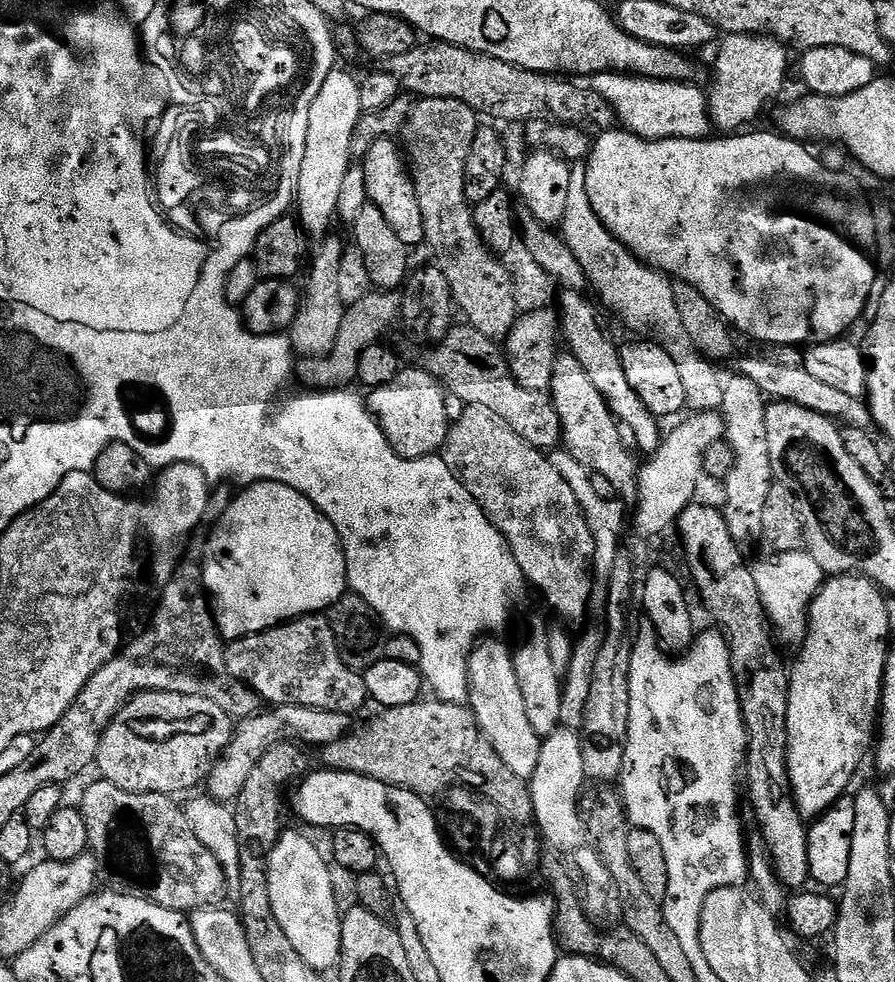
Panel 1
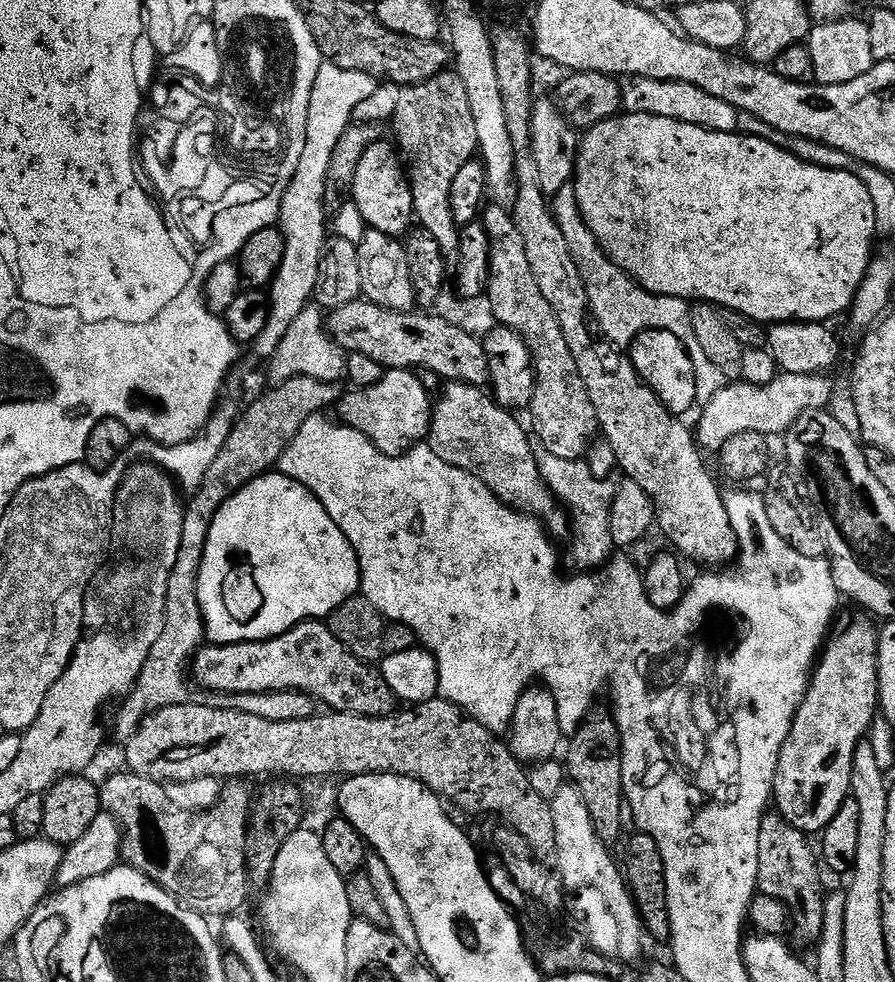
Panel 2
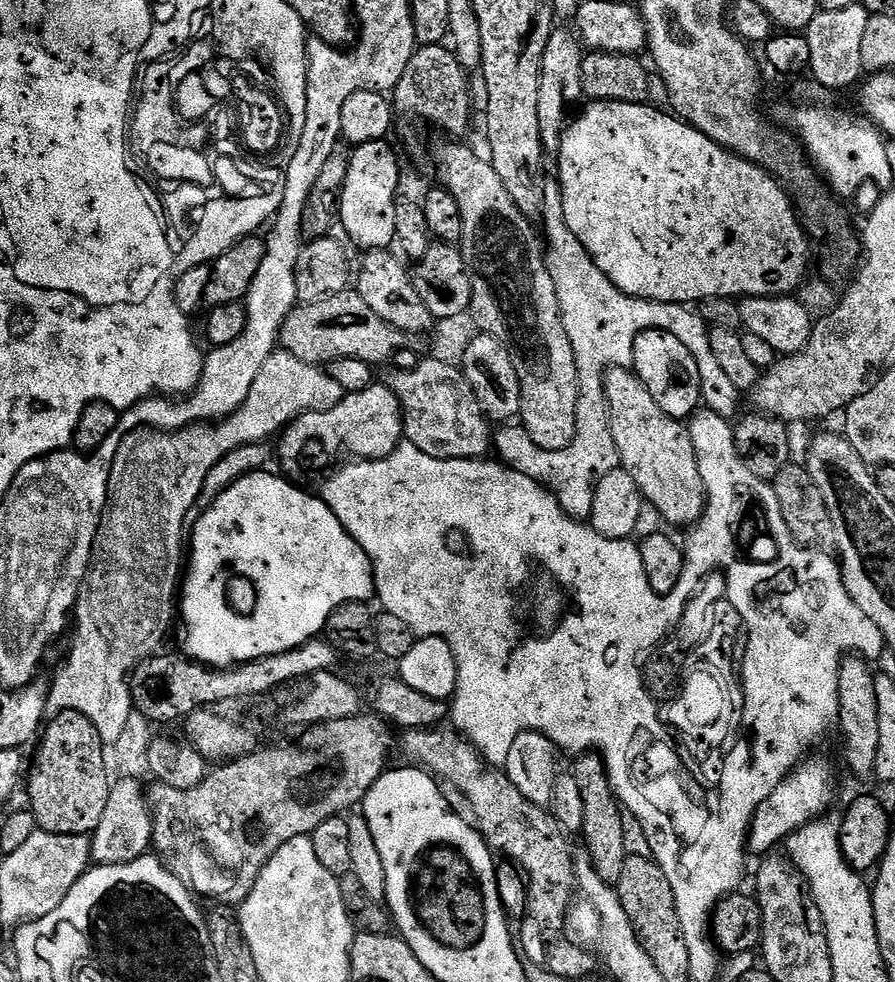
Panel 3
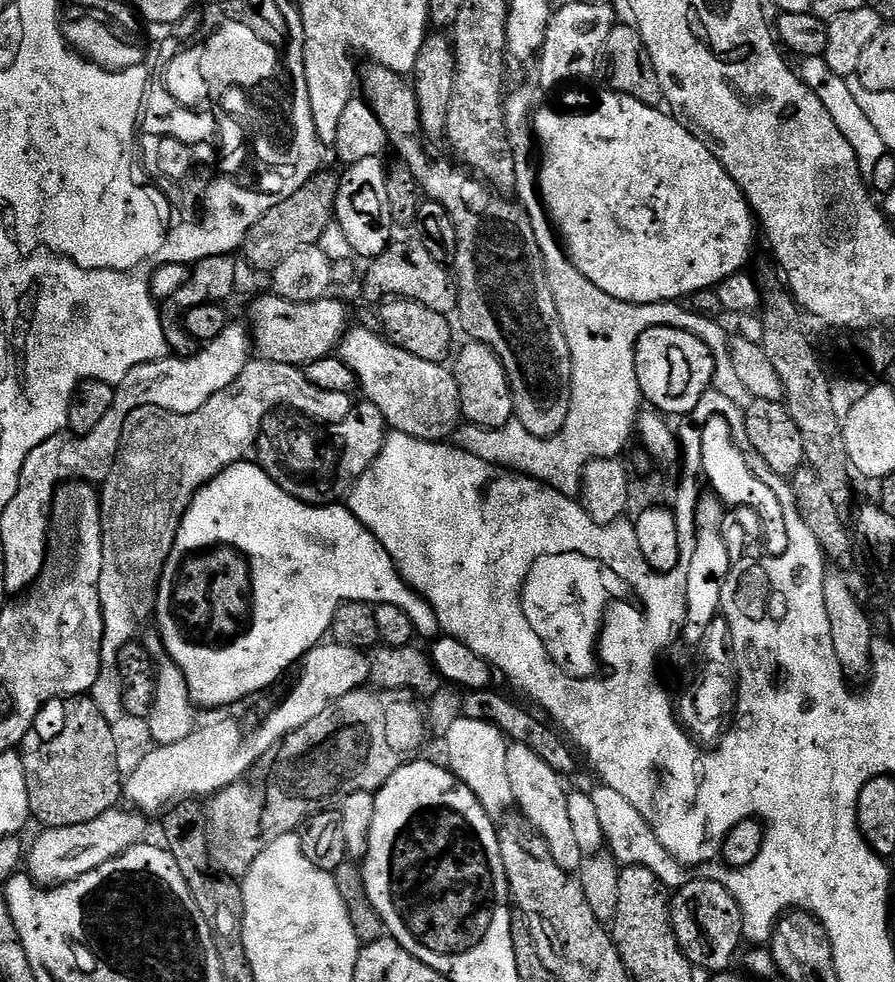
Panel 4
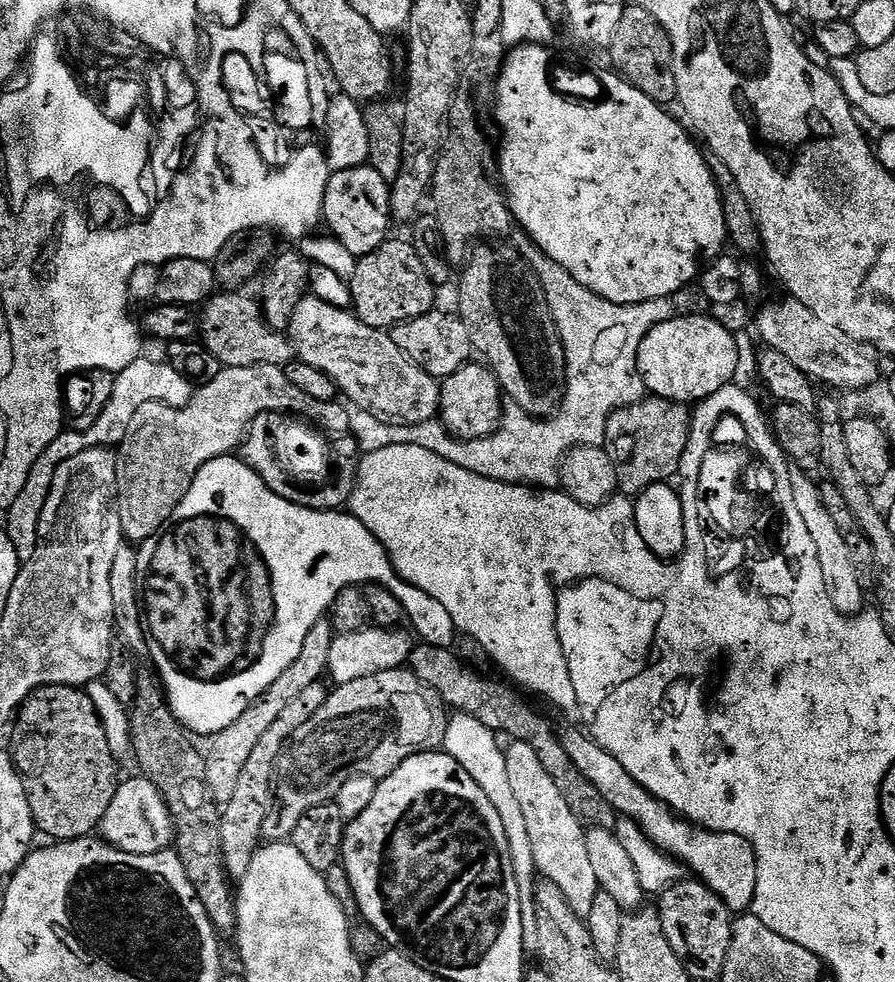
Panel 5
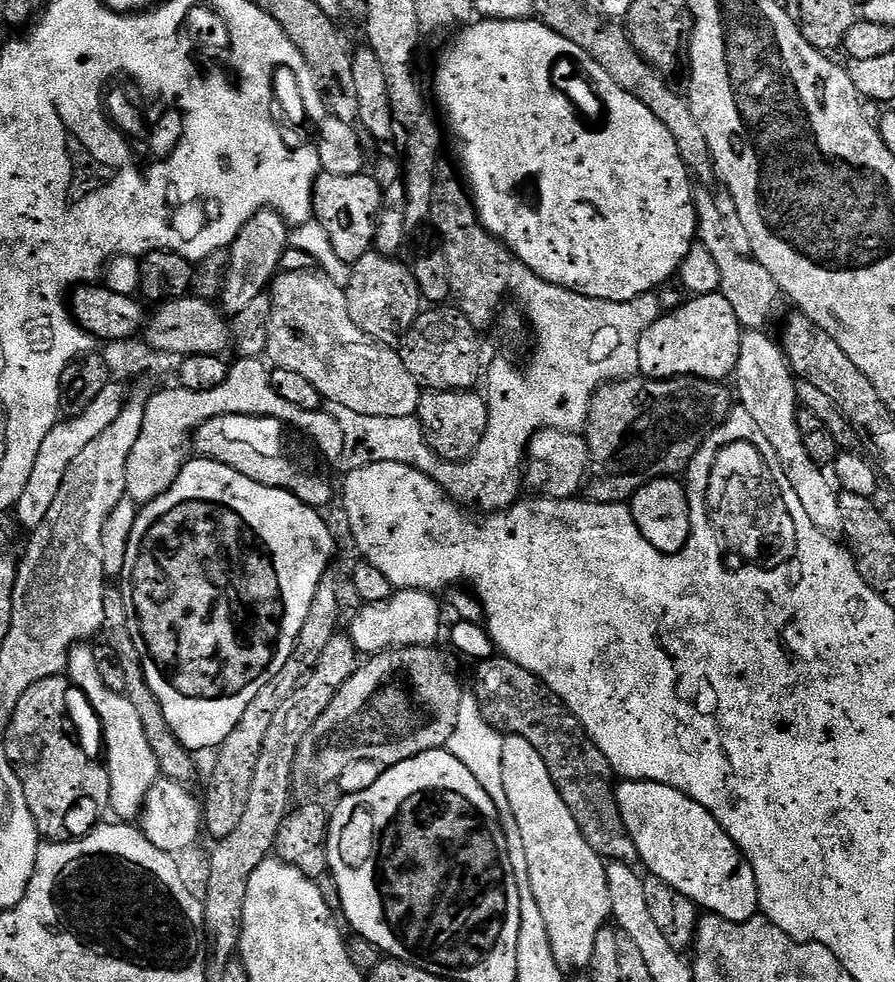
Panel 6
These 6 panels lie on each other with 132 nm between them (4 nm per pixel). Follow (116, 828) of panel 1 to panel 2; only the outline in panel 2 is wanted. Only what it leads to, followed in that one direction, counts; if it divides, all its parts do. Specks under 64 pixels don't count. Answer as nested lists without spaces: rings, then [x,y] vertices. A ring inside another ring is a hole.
[[[123,770],[117,776],[109,778],[105,784],[99,785],[100,790],[100,806],[101,809],[107,815],[112,816],[119,822],[120,831],[122,833],[122,841],[120,843],[120,854],[123,863],[127,867],[138,870],[142,874],[146,874],[146,878],[150,878],[158,886],[162,886],[171,894],[176,897],[181,904],[188,905],[192,911],[197,912],[200,916],[205,918],[213,918],[212,916],[220,916],[219,918],[227,918],[235,916],[241,911],[240,908],[248,900],[248,892],[250,893],[250,885],[248,883],[248,859],[244,851],[246,850],[246,842],[248,841],[248,829],[250,827],[250,821],[252,819],[252,806],[254,803],[254,792],[251,792],[247,788],[247,783],[244,782],[228,782],[223,785],[218,810],[209,810],[207,812],[201,812],[199,814],[194,812],[187,812],[182,810],[178,806],[174,806],[174,802],[170,802],[170,794],[168,793],[167,787],[159,780],[151,780],[145,776],[137,776],[135,772],[131,770]]]

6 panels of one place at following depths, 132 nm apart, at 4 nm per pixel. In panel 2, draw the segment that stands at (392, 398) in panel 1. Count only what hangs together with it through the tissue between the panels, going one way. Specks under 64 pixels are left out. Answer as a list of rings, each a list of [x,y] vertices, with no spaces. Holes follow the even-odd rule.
[[[389,368],[382,382],[345,391],[338,405],[339,419],[354,430],[363,432],[382,454],[390,457],[405,456],[427,441],[432,426],[434,396],[428,393],[427,386],[416,376],[419,375],[407,368]]]

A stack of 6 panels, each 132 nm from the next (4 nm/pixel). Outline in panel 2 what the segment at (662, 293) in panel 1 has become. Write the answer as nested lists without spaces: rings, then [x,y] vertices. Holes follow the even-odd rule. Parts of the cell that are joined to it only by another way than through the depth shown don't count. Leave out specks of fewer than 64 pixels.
[[[569,186],[560,191],[554,198],[554,215],[562,234],[566,234],[566,246],[570,246],[570,254],[574,254],[574,262],[578,266],[578,274],[582,274],[582,282],[590,298],[590,315],[595,327],[599,329],[605,340],[616,346],[628,346],[642,332],[648,329],[666,330],[682,342],[682,346],[690,354],[694,362],[696,390],[701,405],[710,402],[718,390],[722,390],[726,377],[709,356],[702,351],[698,337],[692,325],[692,310],[687,300],[679,300],[673,296],[659,296],[640,287],[631,280],[622,269],[602,250],[602,246],[594,238],[590,226],[584,223],[584,216],[576,201],[576,189]]]

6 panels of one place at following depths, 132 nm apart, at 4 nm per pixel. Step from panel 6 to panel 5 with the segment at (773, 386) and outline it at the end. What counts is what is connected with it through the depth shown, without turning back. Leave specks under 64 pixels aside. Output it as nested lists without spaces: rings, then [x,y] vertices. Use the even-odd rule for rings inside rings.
[[[790,471],[790,490],[794,490],[794,507],[802,514],[802,523],[806,526],[806,534],[814,542],[814,550],[818,550],[818,566],[822,566],[822,582],[826,582],[826,594],[830,594],[830,602],[834,602],[834,610],[844,616],[857,616],[865,611],[864,588],[860,585],[862,573],[852,561],[850,546],[845,529],[834,519],[820,497],[820,484],[812,481],[807,472]]]

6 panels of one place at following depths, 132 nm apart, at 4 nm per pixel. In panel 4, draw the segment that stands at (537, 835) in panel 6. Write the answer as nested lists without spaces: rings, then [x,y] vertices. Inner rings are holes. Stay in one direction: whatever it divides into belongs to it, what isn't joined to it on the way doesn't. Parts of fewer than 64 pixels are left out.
[[[513,743],[508,745],[506,769],[507,777],[510,778],[512,798],[518,805],[519,815],[532,824],[538,834],[542,834],[554,862],[558,862],[562,870],[579,873],[586,857],[572,833],[570,817],[566,811],[568,792],[566,787],[564,788],[565,781],[554,770],[550,770],[550,766],[546,766],[546,762],[542,762],[542,758],[534,754],[534,750]]]

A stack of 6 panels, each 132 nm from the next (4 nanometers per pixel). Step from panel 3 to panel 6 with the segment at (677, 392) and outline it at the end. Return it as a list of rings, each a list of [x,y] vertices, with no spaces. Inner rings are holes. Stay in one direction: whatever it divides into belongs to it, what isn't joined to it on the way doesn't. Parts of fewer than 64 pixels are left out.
[[[719,292],[709,296],[692,296],[678,310],[664,312],[660,319],[654,322],[642,334],[638,342],[639,375],[649,380],[672,380],[676,376],[697,376],[703,380],[727,381],[736,371],[738,354],[740,353],[740,338],[742,329],[730,302]]]

